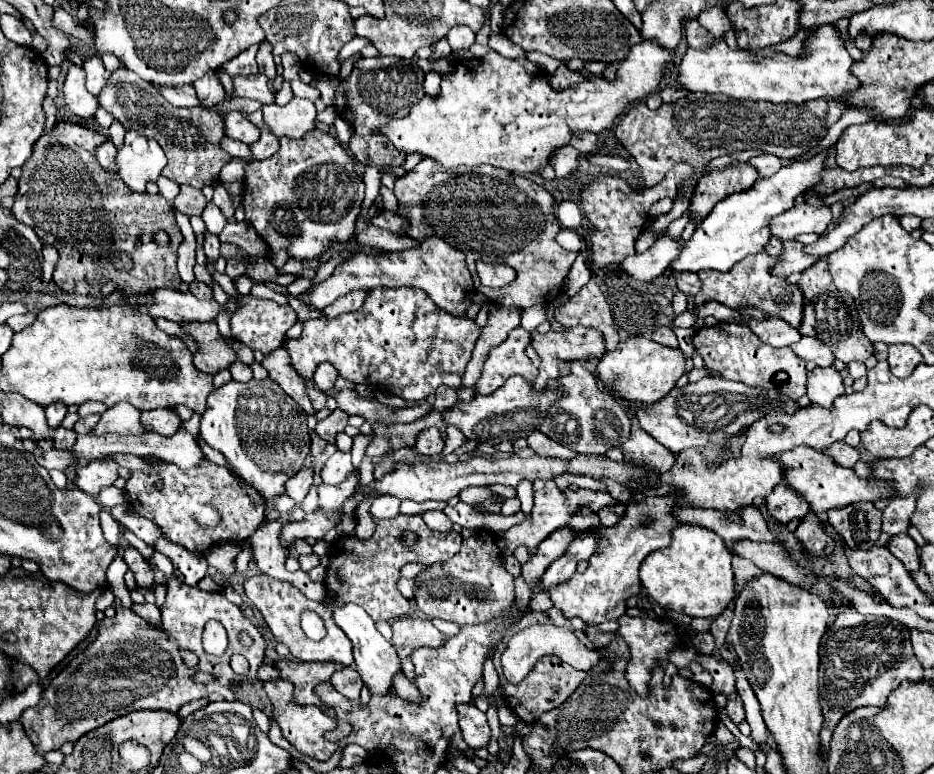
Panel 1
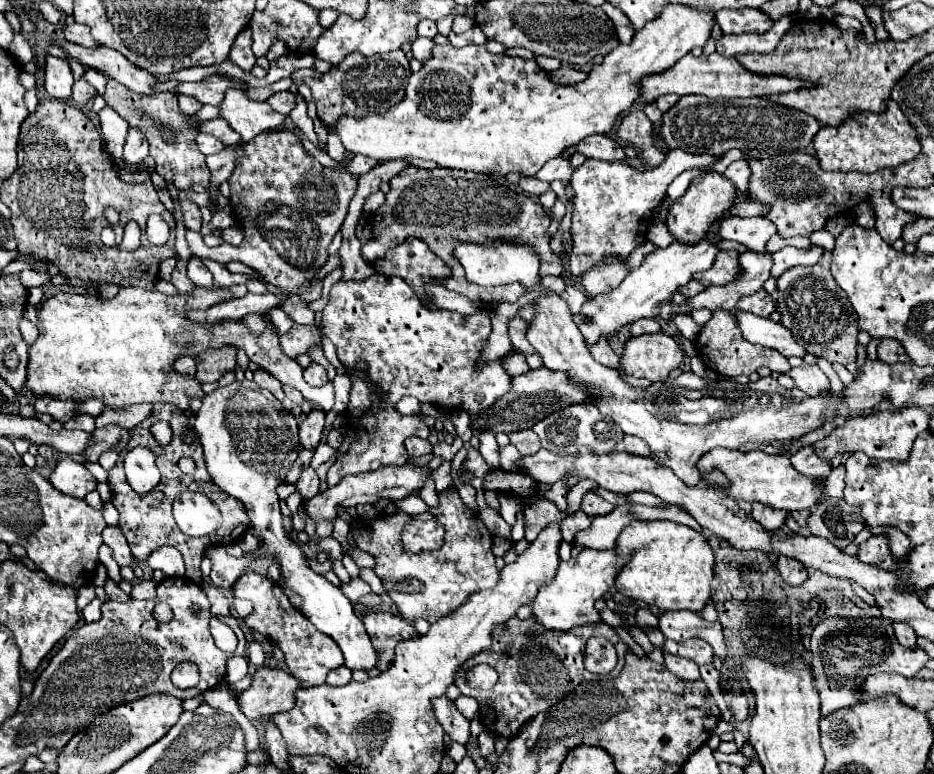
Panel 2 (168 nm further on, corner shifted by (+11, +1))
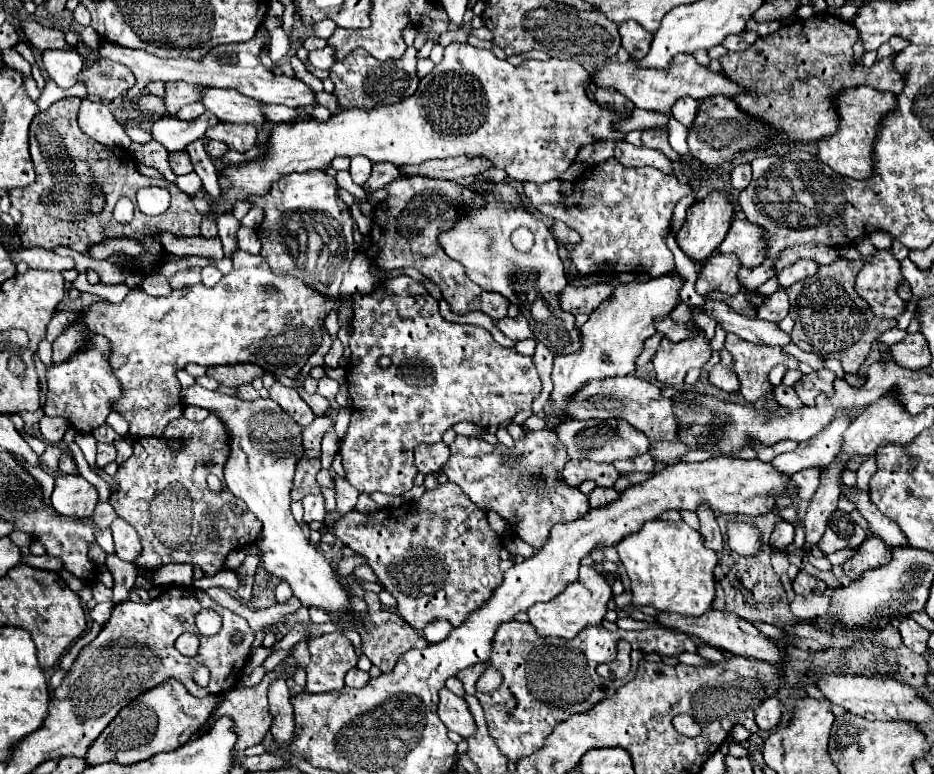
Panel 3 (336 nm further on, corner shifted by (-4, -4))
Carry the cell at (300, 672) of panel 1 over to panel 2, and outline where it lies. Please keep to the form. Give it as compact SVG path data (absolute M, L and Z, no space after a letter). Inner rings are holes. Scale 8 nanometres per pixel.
M257 668L253 684L239 694L239 708L249 720L263 720L295 706L299 680L283 670Z

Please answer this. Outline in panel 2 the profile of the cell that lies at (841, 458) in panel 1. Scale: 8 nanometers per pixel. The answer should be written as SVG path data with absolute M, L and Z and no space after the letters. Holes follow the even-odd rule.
M811 446L801 448L789 460L791 460L791 466L799 474L803 474L803 476L813 476L813 478L819 478L821 476L821 478L827 478L829 472L831 472L831 464L825 462L825 460L821 460Z

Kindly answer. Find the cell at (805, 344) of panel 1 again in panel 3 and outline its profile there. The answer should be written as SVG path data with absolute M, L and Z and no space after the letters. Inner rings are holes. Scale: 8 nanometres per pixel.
M710 299L706 301L704 309L724 327L724 331L732 331L750 343L768 345L768 347L786 347L792 343L790 333L782 331L778 323L760 317L752 319L748 315L740 315L734 309L730 309L726 303L712 303Z

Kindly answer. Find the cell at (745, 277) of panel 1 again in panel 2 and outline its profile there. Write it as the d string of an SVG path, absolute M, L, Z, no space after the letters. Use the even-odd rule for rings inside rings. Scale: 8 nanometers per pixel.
M727 250L717 254L713 266L705 272L697 272L693 278L705 286L723 286L735 280L739 274L739 252Z

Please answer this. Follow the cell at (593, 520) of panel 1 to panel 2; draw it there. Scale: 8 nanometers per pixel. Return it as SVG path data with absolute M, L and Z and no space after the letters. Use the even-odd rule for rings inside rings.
M577 512L573 516L567 516L563 522L561 522L561 532L563 532L563 540L573 544L575 540L575 534L581 532L581 530L587 530L591 526L591 518L585 514L585 512Z

